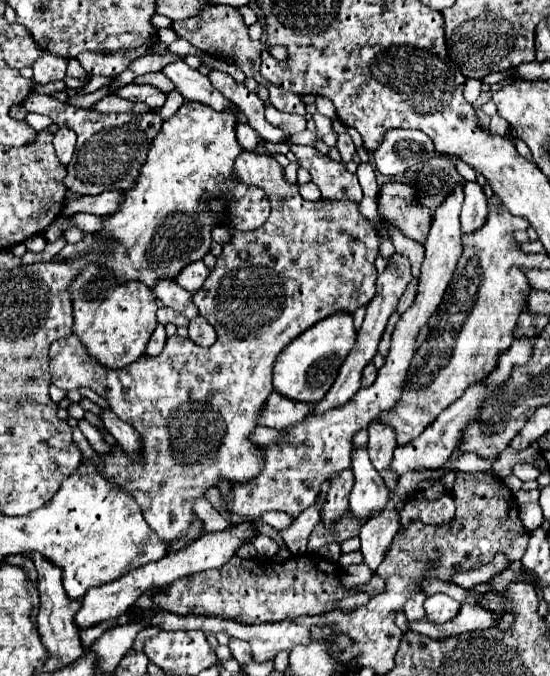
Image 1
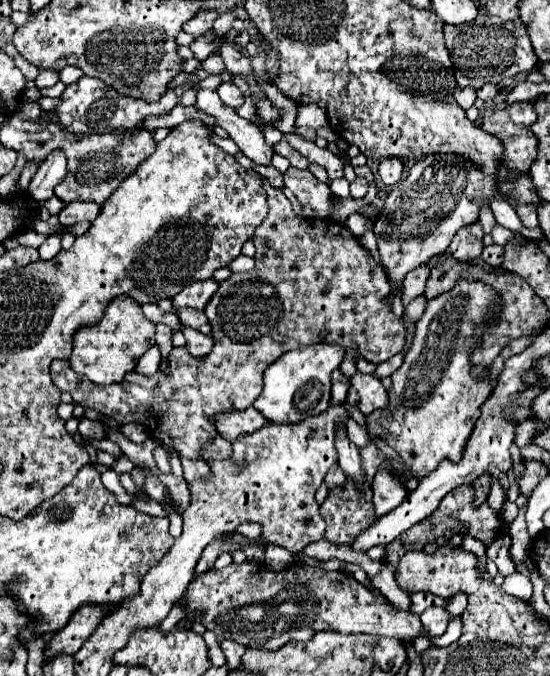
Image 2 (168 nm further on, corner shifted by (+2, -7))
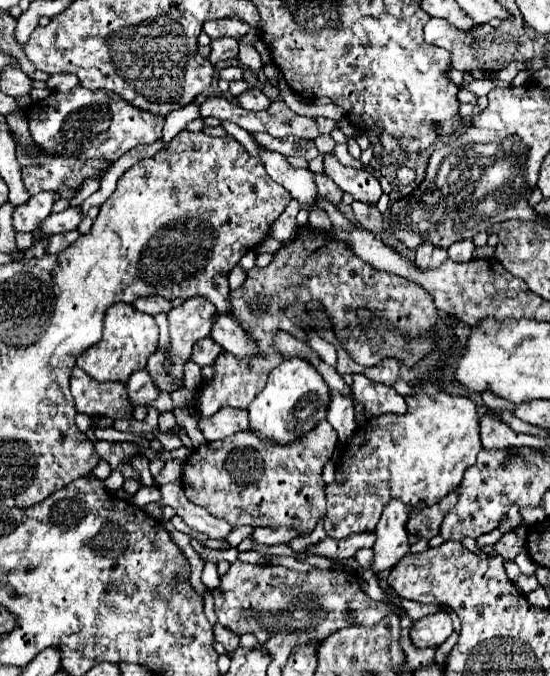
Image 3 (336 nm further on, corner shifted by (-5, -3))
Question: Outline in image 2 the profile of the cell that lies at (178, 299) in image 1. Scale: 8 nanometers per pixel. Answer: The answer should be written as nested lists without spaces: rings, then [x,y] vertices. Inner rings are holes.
[[[177,309],[177,315],[179,315],[179,321],[183,323],[183,327],[193,327],[201,333],[207,333],[211,335],[211,325],[205,317],[203,311],[197,311],[197,309]]]

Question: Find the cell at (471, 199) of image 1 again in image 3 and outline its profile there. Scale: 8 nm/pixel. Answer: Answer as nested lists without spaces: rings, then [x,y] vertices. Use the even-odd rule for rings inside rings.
[[[472,241],[454,243],[454,245],[448,249],[448,255],[450,255],[452,261],[470,261],[470,259],[472,259],[472,253],[474,253]]]

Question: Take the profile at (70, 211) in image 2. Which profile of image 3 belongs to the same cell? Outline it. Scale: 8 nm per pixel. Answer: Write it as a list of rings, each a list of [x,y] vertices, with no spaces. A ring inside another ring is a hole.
[[[70,207],[70,209],[66,209],[66,211],[62,211],[62,213],[52,213],[52,215],[46,217],[44,223],[42,223],[42,229],[40,229],[42,235],[40,235],[40,239],[48,239],[50,235],[66,233],[66,231],[76,229],[82,217],[84,217],[84,215],[80,213],[78,207]]]

